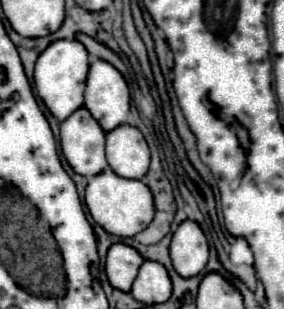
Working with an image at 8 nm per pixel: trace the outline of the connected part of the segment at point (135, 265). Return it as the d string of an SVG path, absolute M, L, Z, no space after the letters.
M114 243L108 249L108 259L106 259L106 275L110 285L128 293L142 263L144 259L134 247L124 243Z

